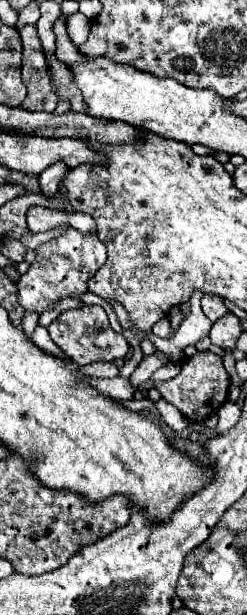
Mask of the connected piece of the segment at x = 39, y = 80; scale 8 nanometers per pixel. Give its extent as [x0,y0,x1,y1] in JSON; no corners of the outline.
[18,25,56,113]

